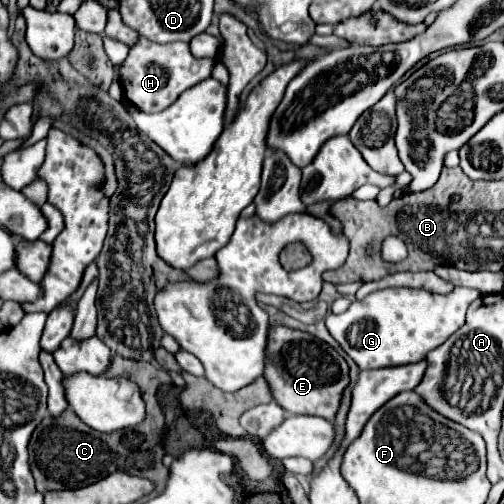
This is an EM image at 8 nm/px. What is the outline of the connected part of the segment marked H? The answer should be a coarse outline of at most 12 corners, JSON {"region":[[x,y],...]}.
{"region":[[140,35],[118,75],[144,113],[212,77],[216,57]]}

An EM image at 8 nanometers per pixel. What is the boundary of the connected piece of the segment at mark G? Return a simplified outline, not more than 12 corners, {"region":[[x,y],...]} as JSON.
{"region":[[388,287],[326,327],[360,369],[422,361],[480,291]]}

